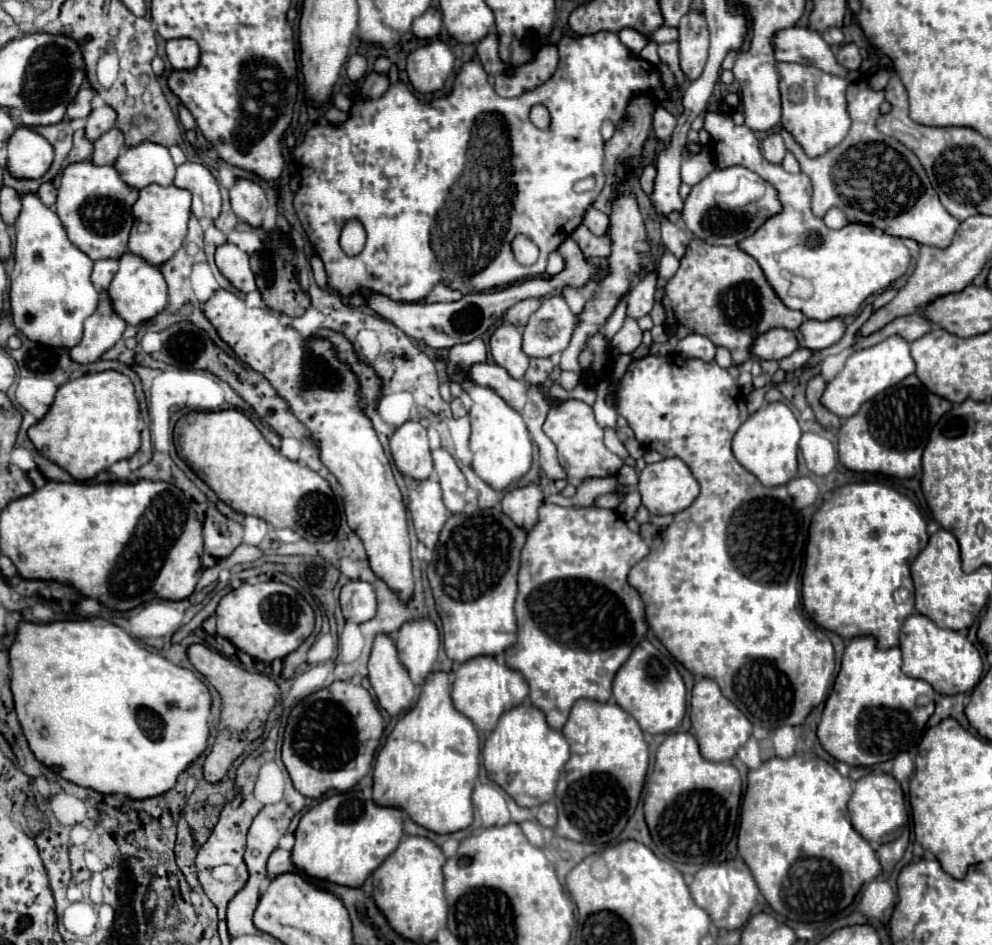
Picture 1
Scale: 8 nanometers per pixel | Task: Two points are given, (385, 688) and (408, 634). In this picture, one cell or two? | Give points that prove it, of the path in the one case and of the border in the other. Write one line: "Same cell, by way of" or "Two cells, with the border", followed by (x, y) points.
Two cells, with the border (395, 636), (394, 640), (399, 652), (399, 659), (407, 667), (411, 681), (419, 687)

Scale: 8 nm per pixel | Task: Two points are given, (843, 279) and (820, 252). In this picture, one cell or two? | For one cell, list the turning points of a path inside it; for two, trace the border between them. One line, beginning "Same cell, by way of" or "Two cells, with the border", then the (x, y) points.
Same cell, by way of (827, 274)

